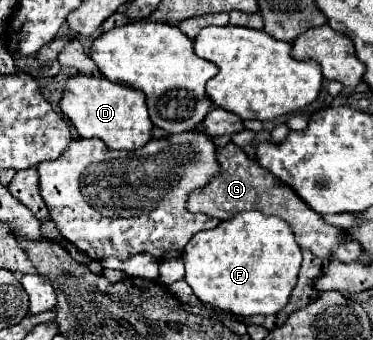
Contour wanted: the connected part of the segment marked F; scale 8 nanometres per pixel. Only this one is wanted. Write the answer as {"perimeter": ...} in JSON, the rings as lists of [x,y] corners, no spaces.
{"perimeter":[[[246,211],[230,221],[222,221],[216,229],[196,233],[184,247],[182,261],[186,265],[184,279],[202,303],[244,317],[276,315],[290,301],[302,251],[286,221]]]}

